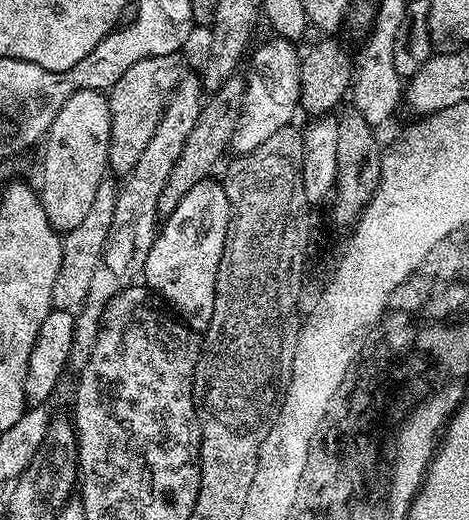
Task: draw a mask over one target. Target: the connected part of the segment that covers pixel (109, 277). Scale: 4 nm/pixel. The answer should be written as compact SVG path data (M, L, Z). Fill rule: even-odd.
M189 74L182 75L179 86L169 97L159 126L155 126L155 134L151 134L151 142L143 154L139 154L139 162L135 162L132 172L124 177L125 186L117 192L115 214L111 218L111 230L107 234L107 242L103 246L101 265L91 277L91 290L87 290L85 303L81 305L75 316L75 338L71 346L69 362L74 373L79 374L87 366L91 358L91 350L95 350L97 335L101 329L101 319L105 317L105 307L111 298L119 295L123 289L130 287L133 280L145 271L147 254L155 242L159 231L159 194L163 194L163 186L167 186L167 178L177 162L179 154L183 154L183 146L191 135L195 122L199 122L203 103L203 84Z

